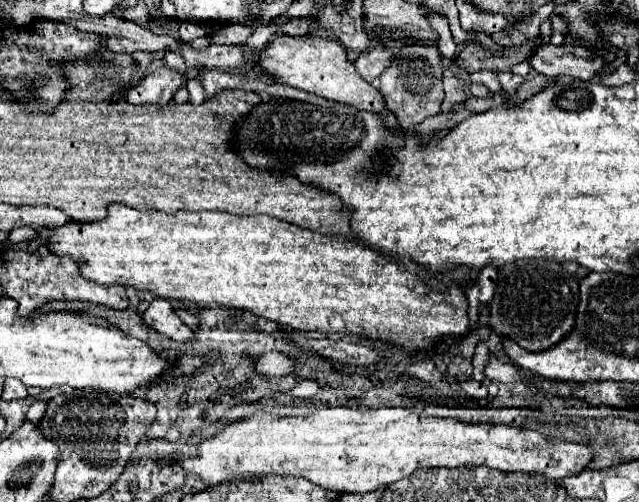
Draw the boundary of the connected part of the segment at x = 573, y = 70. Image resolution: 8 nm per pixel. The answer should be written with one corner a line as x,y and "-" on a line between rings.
569,43
555,47
555,45
541,45
533,49
529,57
529,65
545,77
569,75
575,79
589,81
603,65
599,55
591,55
585,47
573,47

